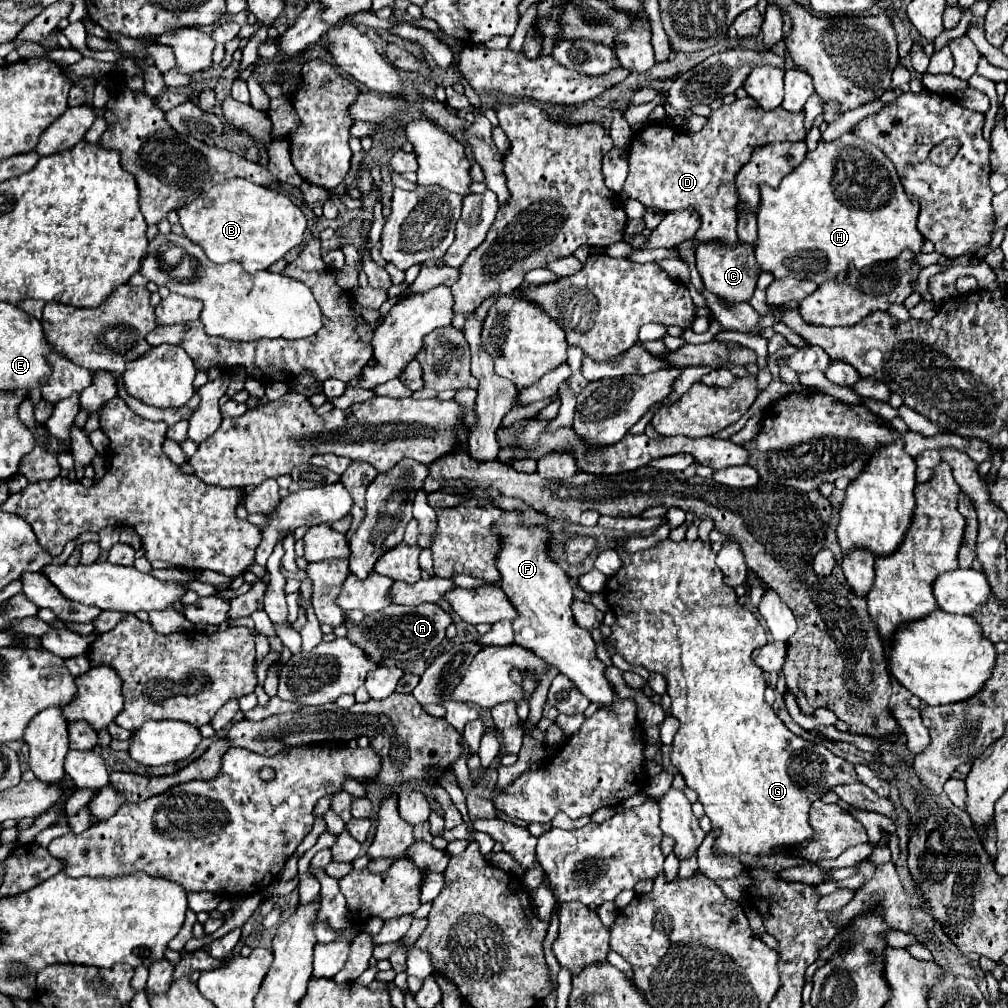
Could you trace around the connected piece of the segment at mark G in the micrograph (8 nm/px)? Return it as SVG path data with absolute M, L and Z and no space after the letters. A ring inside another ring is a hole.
M663 540L655 548L641 550L641 552L635 552L631 556L621 550L621 544L615 550L619 552L619 556L623 560L623 566L621 566L621 570L613 578L607 580L607 586L605 586L607 602L609 602L611 610L617 616L617 622L611 626L613 634L611 634L609 642L615 644L617 654L623 656L631 666L643 666L649 672L661 672L667 678L667 692L669 692L669 696L673 700L671 702L671 716L675 716L681 722L681 726L679 726L679 730L675 734L675 740L673 740L671 762L683 774L685 784L691 790L697 792L697 798L703 804L705 814L709 816L713 830L719 830L719 836L715 838L713 850L719 856L735 856L735 858L741 858L743 854L751 854L751 856L771 856L773 854L773 856L779 856L779 854L787 854L787 852L795 850L799 844L803 844L805 840L809 840L813 836L813 828L809 824L811 804L815 800L819 800L821 794L833 790L837 784L857 782L857 774L853 772L853 764L849 764L847 760L835 756L823 742L819 742L819 740L809 742L809 740L793 734L779 720L779 716L775 714L775 710L765 702L765 698L763 698L765 678L763 678L761 668L755 666L753 660L751 660L751 652L755 648L761 648L761 646L767 644L765 630L759 624L759 620L747 608L741 608L737 604L735 590L723 584L723 572L715 566L715 554L713 554L711 546L705 546L701 540L695 540L695 542L687 542L687 540L681 540L681 542Z

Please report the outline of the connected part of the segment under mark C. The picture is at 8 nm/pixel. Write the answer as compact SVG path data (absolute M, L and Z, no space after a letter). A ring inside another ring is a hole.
M717 242L699 244L695 256L697 256L697 270L703 278L705 288L711 294L715 294L717 298L721 298L727 304L739 304L739 302L751 300L761 268L755 260L755 252L749 244L739 242L737 248L725 248L723 244L717 244Z

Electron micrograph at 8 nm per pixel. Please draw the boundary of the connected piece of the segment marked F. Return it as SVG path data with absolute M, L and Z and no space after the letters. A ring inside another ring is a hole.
M507 512L505 518L497 522L497 532L503 536L503 550L497 556L497 568L503 580L503 592L515 604L519 620L513 620L515 642L523 648L531 648L547 664L559 668L579 692L601 708L611 708L619 696L615 686L607 680L607 666L597 658L597 644L591 638L591 632L577 626L571 604L573 594L567 574L547 556L549 534L543 526L525 526L515 512Z

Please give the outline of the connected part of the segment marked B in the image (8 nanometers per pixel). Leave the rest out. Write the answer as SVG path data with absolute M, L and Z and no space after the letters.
M245 178L225 180L225 184L215 184L201 192L191 204L179 210L179 222L185 236L203 246L209 260L217 264L239 260L249 274L267 270L281 260L291 248L303 242L307 230L307 218L299 206L277 190Z

